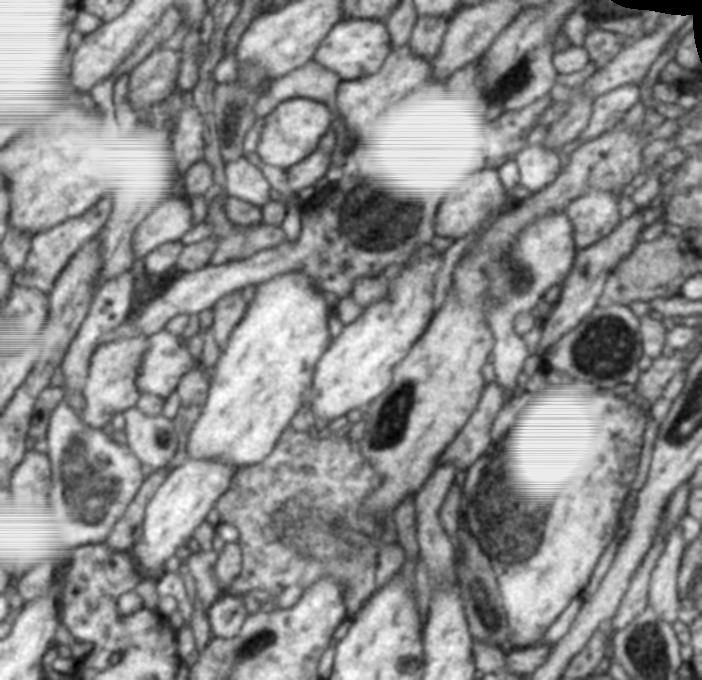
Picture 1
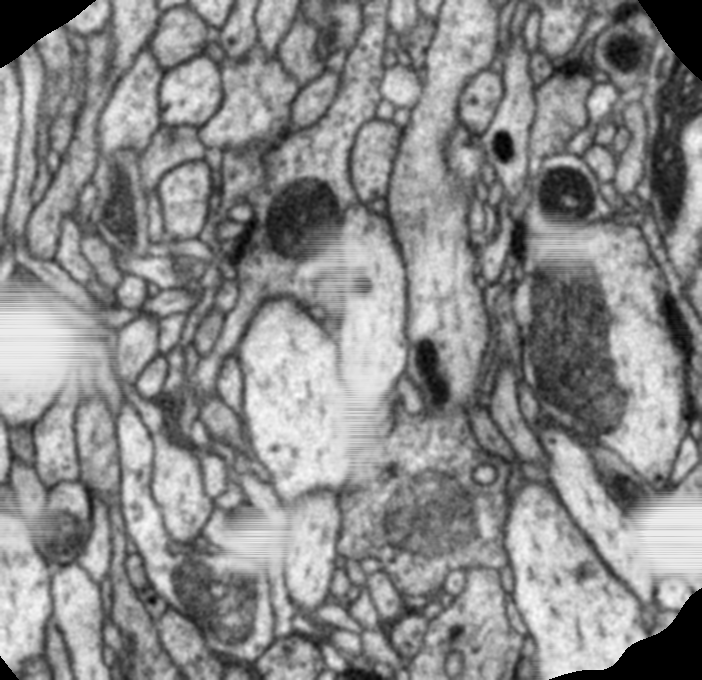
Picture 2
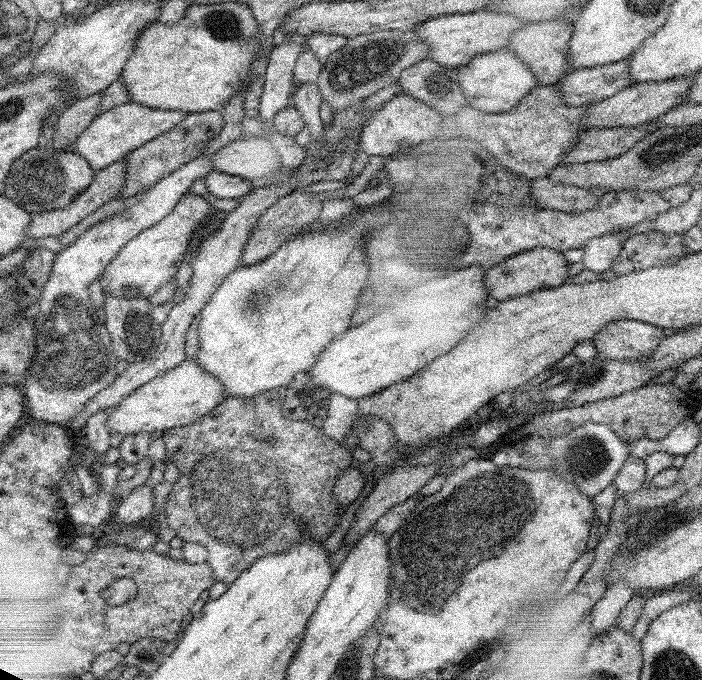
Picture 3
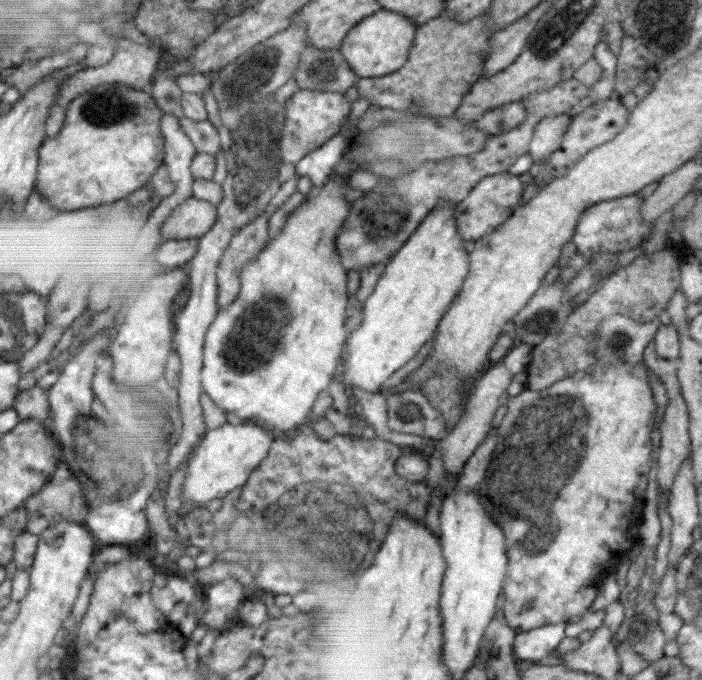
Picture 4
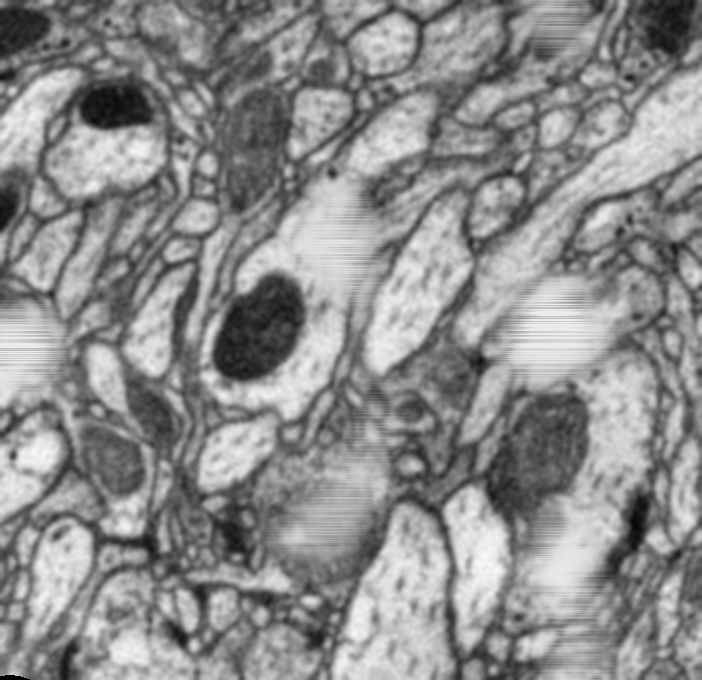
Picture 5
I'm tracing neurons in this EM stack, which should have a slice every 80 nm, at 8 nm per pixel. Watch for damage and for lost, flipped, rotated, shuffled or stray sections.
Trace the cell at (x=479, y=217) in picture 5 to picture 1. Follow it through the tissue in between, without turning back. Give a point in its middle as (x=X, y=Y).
(x=466, y=204)

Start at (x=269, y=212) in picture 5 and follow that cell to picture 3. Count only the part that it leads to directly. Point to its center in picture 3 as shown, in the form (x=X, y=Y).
(x=288, y=215)

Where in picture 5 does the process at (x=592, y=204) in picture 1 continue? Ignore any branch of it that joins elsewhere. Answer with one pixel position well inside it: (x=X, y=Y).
(x=621, y=219)

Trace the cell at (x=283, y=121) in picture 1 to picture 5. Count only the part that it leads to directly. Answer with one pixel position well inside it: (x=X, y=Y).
(x=319, y=113)

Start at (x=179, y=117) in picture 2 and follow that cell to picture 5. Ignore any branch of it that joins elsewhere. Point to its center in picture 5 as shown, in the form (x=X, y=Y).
(x=387, y=44)

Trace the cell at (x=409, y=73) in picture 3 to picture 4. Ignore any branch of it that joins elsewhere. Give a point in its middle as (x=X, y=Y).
(x=328, y=70)

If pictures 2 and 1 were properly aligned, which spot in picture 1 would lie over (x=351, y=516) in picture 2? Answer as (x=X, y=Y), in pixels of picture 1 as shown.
(x=249, y=484)

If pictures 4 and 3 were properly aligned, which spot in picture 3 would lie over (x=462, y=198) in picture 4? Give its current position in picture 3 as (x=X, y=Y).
(x=512, y=259)

